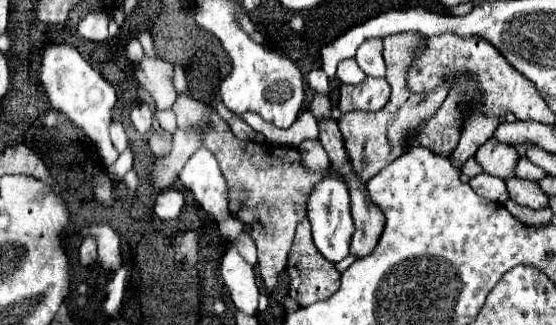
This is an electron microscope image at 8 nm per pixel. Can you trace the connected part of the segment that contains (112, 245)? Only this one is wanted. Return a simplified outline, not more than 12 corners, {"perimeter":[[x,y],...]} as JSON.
{"perimeter":[[110,225],[82,229],[98,239],[98,263],[108,271],[122,265],[120,237]]}

